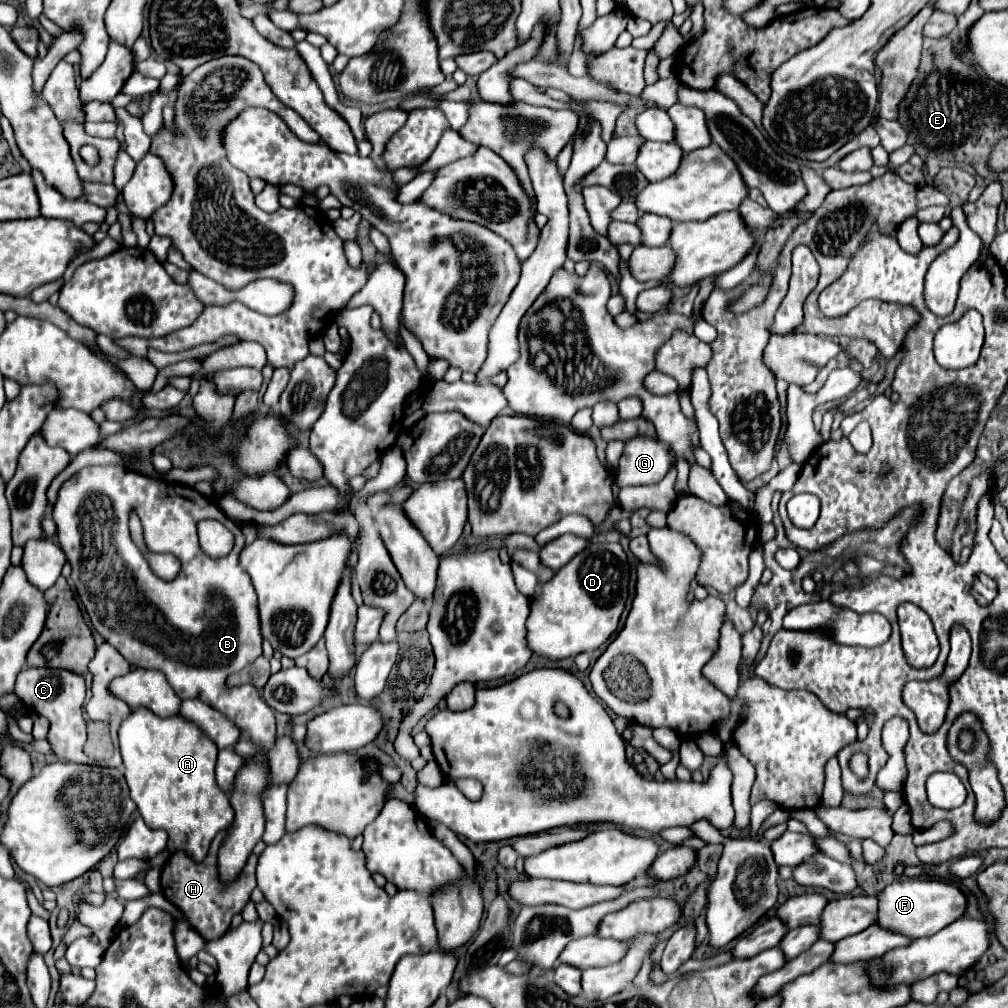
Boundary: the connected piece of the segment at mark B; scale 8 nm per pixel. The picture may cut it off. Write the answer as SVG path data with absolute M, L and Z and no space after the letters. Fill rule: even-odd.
M88 466L70 476L58 492L58 500L54 504L54 522L58 522L58 542L72 566L74 586L96 632L108 644L112 644L130 664L164 672L168 684L176 690L176 694L180 694L182 700L198 698L202 702L208 702L208 706L214 706L216 710L232 718L232 722L242 730L244 736L262 746L272 746L272 740L276 738L274 710L260 698L258 690L254 686L224 686L228 674L242 670L262 654L258 598L252 590L248 572L238 562L240 550L244 550L246 546L240 526L232 522L212 498L202 496L190 486L148 478L144 474L136 474L134 470L124 470L118 466ZM132 508L142 520L144 544L148 552L174 554L182 562L182 570L174 578L174 582L158 578L144 554L132 542L128 528L128 516ZM206 518L222 522L236 536L234 550L228 556L210 558L202 552L196 526L200 520Z

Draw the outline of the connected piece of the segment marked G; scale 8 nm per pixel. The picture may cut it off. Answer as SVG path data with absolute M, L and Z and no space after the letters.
M632 438L624 446L616 486L642 486L658 484L670 470L672 456L666 444L652 438Z

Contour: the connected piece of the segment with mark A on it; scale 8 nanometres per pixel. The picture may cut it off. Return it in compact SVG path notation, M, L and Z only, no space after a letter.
M132 708L130 714L120 722L118 728L120 752L124 758L124 776L130 786L130 796L138 804L138 810L152 830L168 832L168 852L184 850L196 862L204 860L210 848L210 842L220 830L226 830L234 820L234 810L228 796L216 786L214 764L218 756L216 744L190 720L180 714L170 718L160 718L148 708Z

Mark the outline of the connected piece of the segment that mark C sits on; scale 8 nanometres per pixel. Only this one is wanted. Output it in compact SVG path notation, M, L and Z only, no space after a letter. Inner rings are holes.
M24 668L18 674L14 692L18 694L18 698L36 714L42 714L44 718L48 718L50 722L50 732L48 732L48 742L52 746L52 752L64 760L64 762L74 762L74 764L100 764L100 766L108 766L108 768L118 768L122 766L122 758L120 752L116 748L114 758L106 760L106 762L96 762L90 760L82 748L86 742L86 720L82 716L82 708L84 708L84 698L86 698L86 684L84 678L68 672L68 670L54 670L54 668Z

